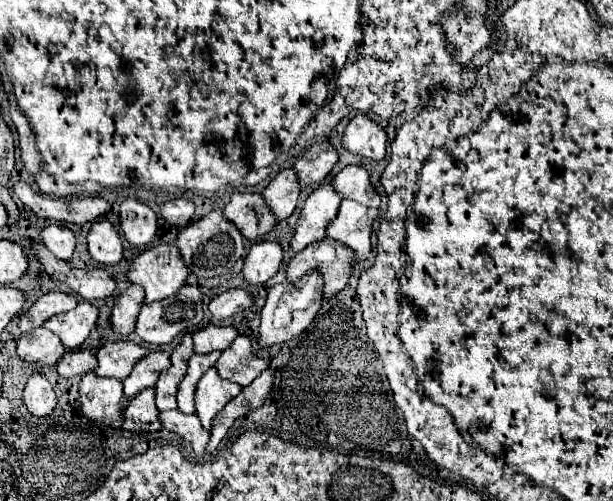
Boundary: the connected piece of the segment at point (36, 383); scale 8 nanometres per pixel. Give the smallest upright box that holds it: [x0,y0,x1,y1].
[23,374,55,418]

